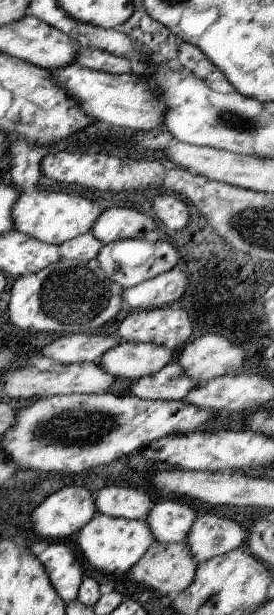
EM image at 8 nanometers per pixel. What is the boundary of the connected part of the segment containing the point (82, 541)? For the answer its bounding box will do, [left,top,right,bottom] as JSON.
[75,513,153,575]

